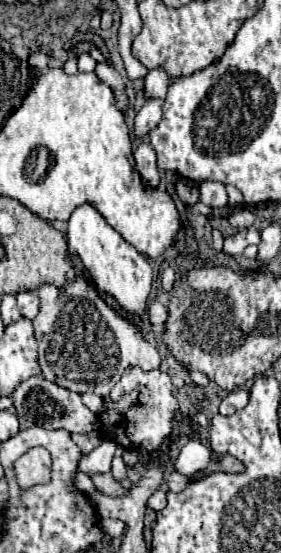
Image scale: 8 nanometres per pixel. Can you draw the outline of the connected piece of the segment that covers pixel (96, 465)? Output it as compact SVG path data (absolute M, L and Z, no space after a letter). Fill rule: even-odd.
M105 439L97 449L79 461L79 469L83 473L107 473L111 469L113 455L121 455L123 451L125 449L117 441Z

